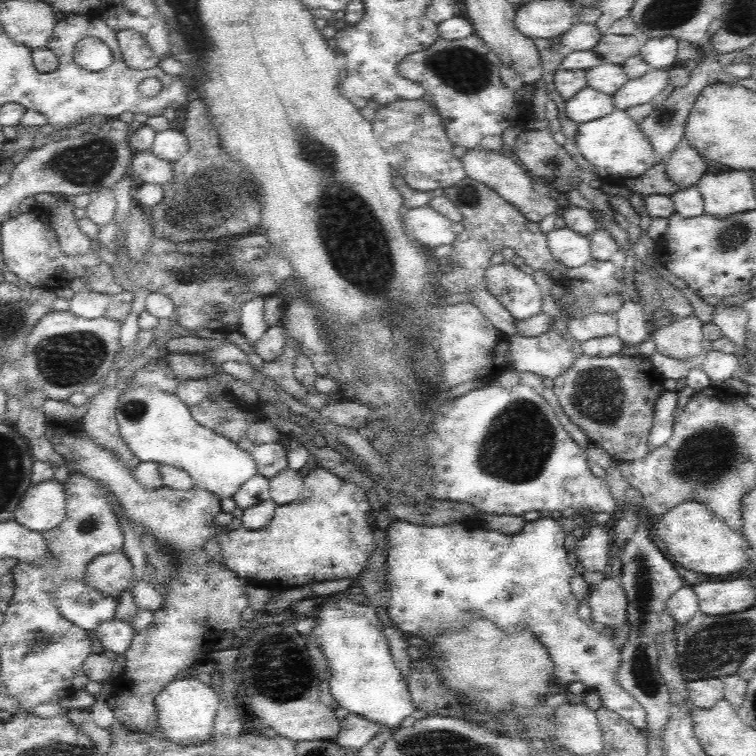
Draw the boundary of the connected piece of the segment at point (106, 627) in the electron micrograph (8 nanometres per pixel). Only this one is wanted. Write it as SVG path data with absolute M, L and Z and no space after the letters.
M115 616L101 622L95 628L97 639L110 655L125 654L127 648L133 643L136 633L132 623Z

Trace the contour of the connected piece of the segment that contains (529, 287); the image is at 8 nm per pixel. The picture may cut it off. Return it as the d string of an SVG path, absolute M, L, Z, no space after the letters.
M510 260L490 265L485 270L485 283L502 306L522 321L541 312L544 295L532 275L524 273Z

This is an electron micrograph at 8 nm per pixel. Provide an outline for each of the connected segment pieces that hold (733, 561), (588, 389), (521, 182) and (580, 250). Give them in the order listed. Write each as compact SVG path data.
M686 501L670 508L662 516L656 519L656 524L650 524L654 527L654 533L660 540L666 544L666 550L674 560L688 570L700 572L700 574L732 574L736 570L748 570L749 553L747 552L748 542L740 532L734 532L734 529L728 528L718 515L715 515L710 509L703 504L694 501Z
M582 354L575 362L555 378L553 392L564 414L584 432L590 443L603 448L615 461L634 462L644 458L652 450L651 434L655 405L665 392L664 377L647 358L641 357L590 357Z
M478 147L467 149L464 156L461 157L461 161L466 171L466 176L492 188L504 200L520 209L530 222L540 222L546 216L556 216L556 210L560 206L548 194L537 195L532 187L532 178L528 175L527 170L522 165L518 165L512 158Z
M568 227L555 228L546 236L551 255L560 264L576 268L592 259L588 236L582 236Z

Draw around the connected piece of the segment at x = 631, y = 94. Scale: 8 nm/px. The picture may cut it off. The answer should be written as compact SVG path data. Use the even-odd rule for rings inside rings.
M651 69L644 76L628 79L612 94L616 109L626 110L639 104L651 103L669 82L667 69Z

